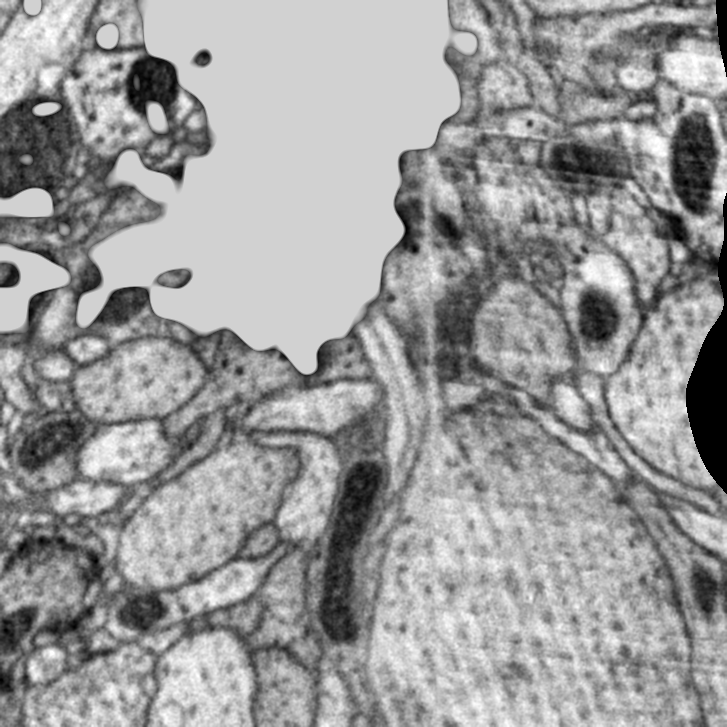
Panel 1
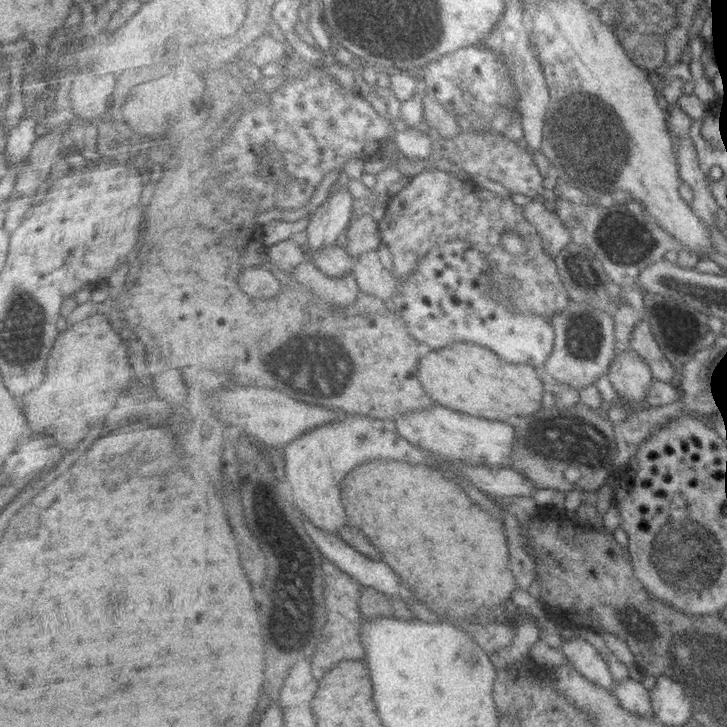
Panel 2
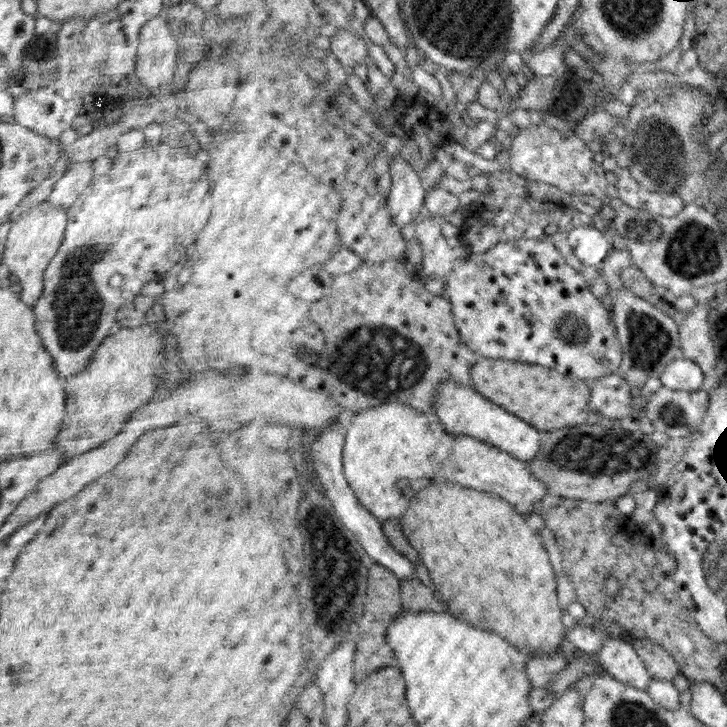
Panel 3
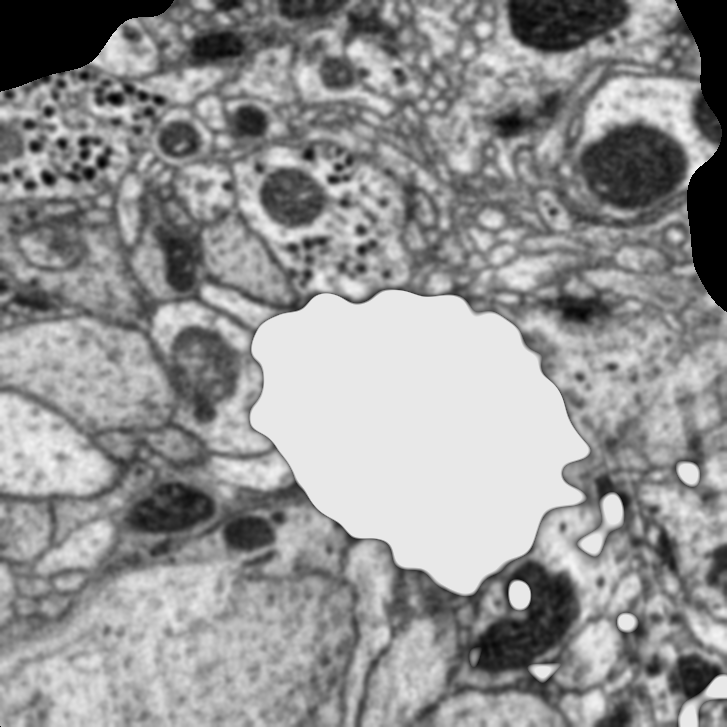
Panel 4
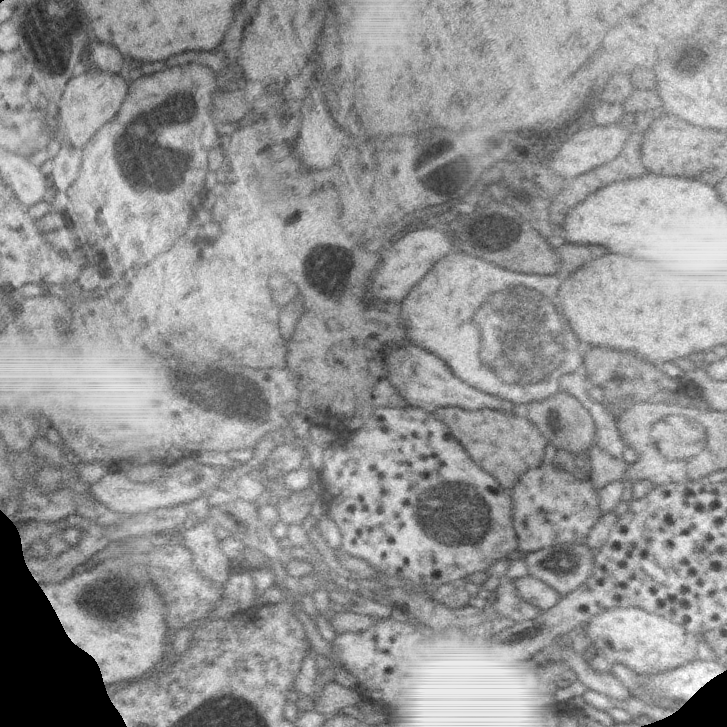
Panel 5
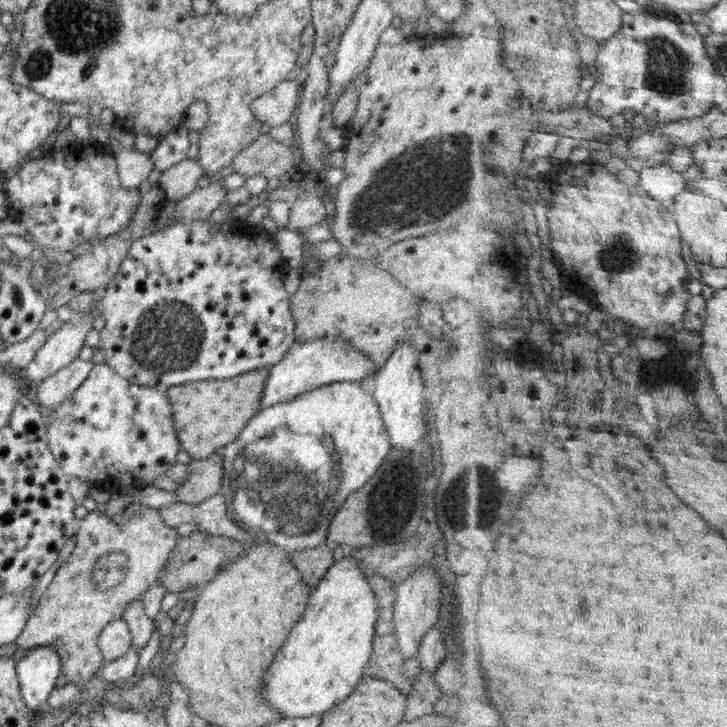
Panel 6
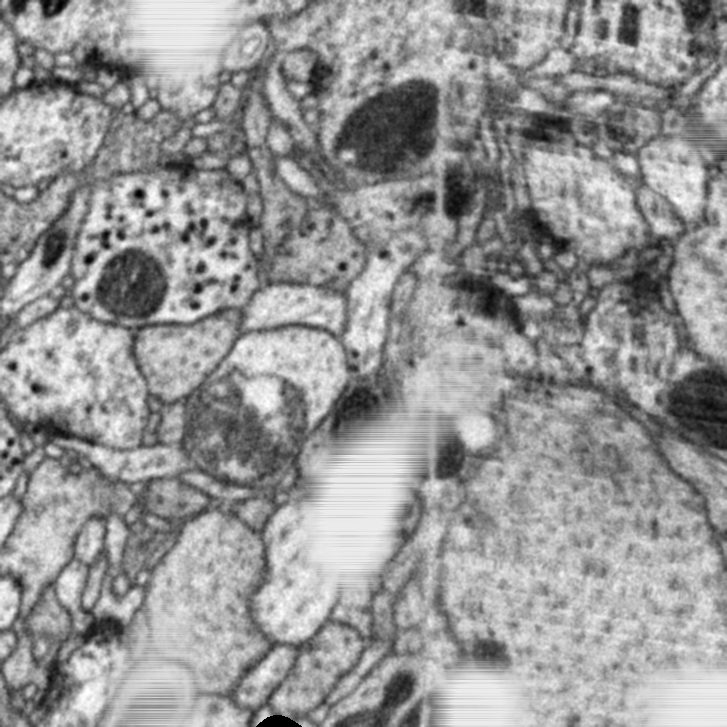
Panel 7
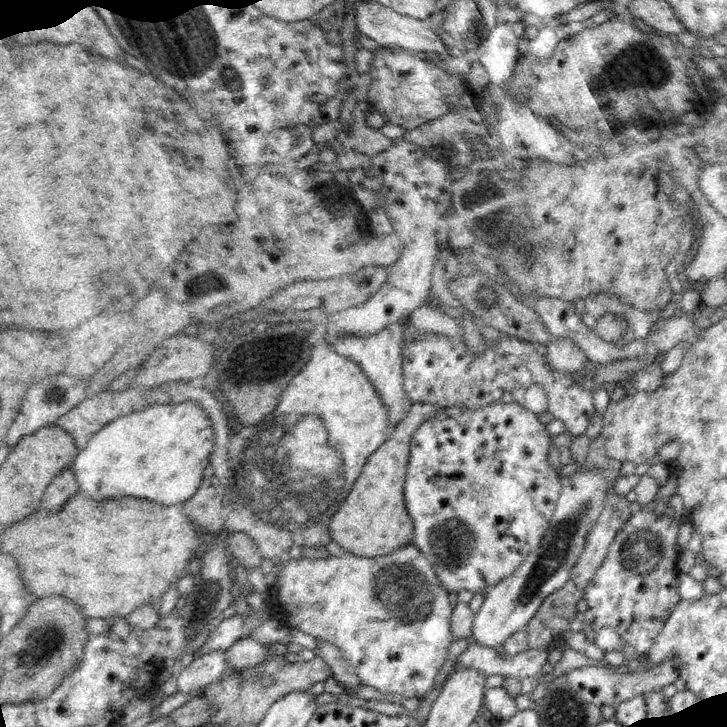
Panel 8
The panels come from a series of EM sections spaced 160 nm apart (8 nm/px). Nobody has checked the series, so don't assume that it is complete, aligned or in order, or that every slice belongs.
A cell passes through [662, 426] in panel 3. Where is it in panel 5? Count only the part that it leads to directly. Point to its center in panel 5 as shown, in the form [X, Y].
[565, 568]

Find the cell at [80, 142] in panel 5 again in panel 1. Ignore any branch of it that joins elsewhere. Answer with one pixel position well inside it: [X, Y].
[639, 240]

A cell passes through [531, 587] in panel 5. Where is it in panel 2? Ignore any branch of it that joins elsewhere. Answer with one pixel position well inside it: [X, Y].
[629, 375]

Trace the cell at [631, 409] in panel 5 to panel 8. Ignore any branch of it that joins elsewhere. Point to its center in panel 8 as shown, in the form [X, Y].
[239, 699]

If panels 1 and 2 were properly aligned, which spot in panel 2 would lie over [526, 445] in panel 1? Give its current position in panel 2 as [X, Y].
[105, 466]

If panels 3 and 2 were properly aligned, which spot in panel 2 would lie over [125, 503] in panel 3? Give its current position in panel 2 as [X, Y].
[71, 513]

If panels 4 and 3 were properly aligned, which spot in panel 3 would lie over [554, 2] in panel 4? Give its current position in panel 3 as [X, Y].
[645, 9]

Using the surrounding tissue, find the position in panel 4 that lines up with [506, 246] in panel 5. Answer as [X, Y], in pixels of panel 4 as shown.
[204, 459]

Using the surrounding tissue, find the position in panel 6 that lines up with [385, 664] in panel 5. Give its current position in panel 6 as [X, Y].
[71, 198]

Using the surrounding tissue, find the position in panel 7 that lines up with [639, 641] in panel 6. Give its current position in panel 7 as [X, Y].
[596, 594]

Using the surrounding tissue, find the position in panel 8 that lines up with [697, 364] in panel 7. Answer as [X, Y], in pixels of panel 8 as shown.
[213, 24]

